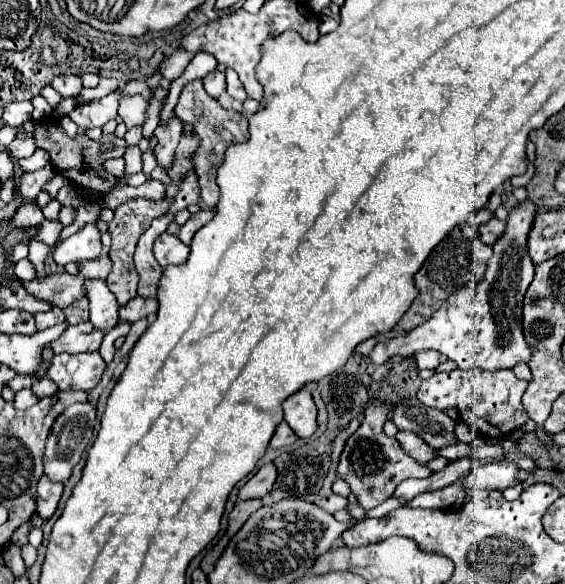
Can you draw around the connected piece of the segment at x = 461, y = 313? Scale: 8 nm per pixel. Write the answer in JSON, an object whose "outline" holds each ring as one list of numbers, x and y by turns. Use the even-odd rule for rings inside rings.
{"outline":[[526,200,510,212,504,236,492,246,494,254,488,262,486,276,480,284,466,284,456,290,446,304,432,314,422,326,384,342,378,342,370,352,374,364,384,364,386,360,400,356,408,358,420,350,438,350,458,364,458,368,470,370,502,370,514,368,520,362,532,358,532,346,528,346,522,328,522,300,526,288,534,278,534,262,528,256,526,238,534,220,536,206]]}

